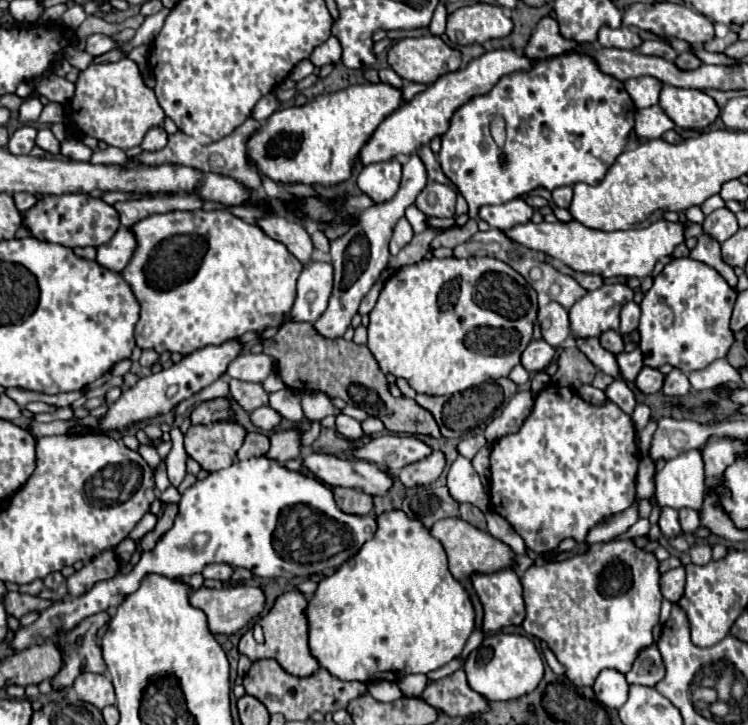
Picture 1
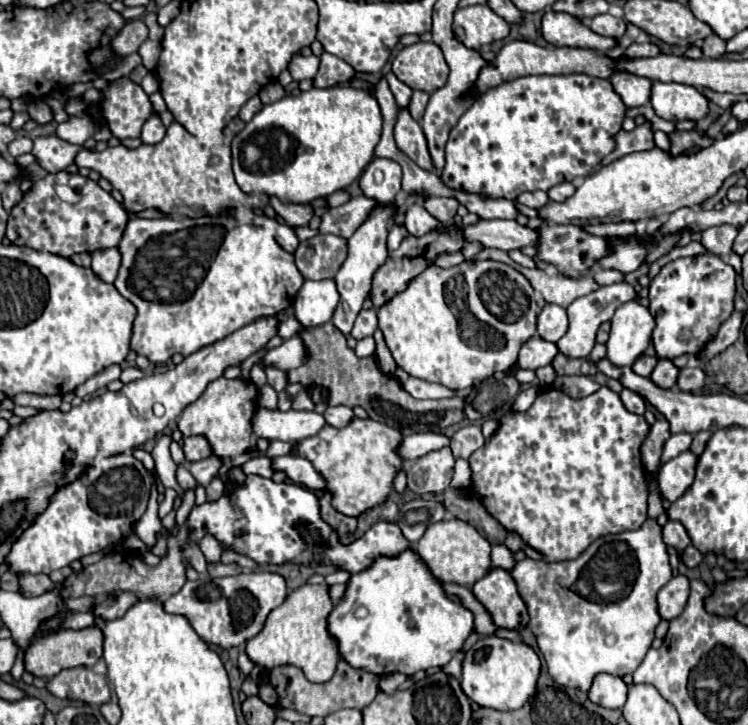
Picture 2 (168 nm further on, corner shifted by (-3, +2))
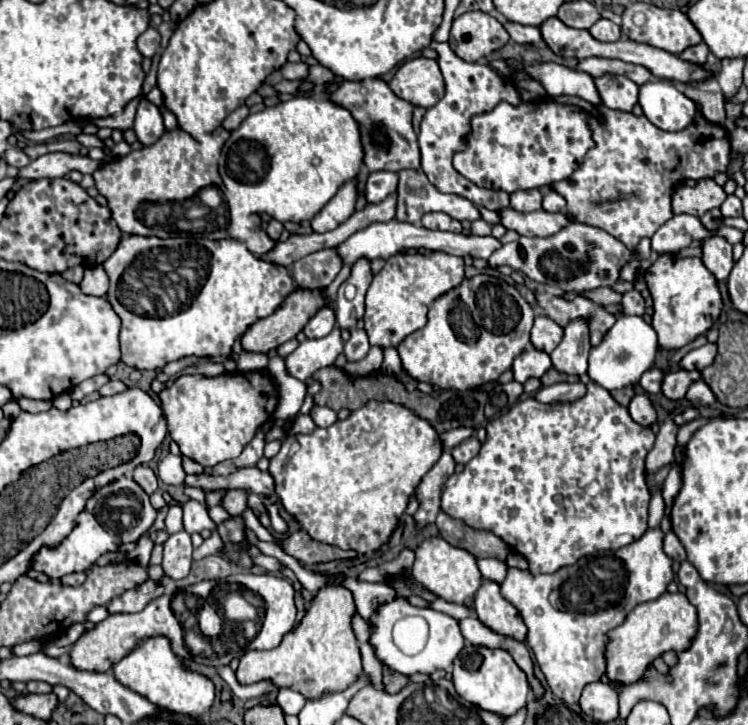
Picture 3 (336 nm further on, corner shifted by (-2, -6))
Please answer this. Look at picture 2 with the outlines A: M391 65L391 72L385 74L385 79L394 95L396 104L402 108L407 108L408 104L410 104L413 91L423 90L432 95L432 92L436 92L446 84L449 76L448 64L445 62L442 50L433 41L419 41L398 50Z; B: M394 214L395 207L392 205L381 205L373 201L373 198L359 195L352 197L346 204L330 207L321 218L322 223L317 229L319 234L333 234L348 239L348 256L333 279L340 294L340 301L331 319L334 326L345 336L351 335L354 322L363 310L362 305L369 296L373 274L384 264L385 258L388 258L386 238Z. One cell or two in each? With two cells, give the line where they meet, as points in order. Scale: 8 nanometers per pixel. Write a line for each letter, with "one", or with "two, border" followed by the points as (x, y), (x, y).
A: two, border (391, 70), (402, 81), (412, 91)
B: two, border (379, 203), (364, 221), (349, 239)

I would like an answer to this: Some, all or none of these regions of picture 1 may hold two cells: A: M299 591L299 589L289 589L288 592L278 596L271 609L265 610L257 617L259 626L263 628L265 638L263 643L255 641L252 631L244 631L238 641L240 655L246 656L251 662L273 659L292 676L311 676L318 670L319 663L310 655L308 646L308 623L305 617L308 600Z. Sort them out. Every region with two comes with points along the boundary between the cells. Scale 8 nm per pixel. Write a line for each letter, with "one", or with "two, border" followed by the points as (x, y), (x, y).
A: one

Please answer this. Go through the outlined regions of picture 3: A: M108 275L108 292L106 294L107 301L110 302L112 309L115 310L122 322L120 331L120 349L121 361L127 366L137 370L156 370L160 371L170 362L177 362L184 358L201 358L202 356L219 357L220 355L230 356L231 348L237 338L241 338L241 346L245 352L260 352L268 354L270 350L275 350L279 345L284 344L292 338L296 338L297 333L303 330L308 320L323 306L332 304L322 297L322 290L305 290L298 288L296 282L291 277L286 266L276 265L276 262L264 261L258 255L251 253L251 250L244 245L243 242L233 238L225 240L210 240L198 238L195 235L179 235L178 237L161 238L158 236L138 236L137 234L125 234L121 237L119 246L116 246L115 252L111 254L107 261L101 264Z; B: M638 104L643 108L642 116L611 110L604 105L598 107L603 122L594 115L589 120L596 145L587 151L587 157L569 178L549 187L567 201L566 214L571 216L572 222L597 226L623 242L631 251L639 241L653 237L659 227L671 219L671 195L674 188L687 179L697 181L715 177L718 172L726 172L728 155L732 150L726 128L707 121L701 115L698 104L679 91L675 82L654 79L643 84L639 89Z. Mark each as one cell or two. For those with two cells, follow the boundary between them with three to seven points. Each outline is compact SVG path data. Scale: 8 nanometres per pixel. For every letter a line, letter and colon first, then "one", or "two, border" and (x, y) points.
A: two, border (298, 288), (276, 310), (265, 317), (257, 319), (242, 334), (241, 338)
B: two, border (699, 112), (685, 128), (675, 131), (661, 129), (643, 115)

